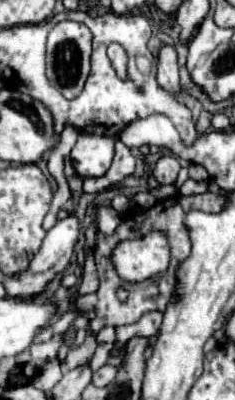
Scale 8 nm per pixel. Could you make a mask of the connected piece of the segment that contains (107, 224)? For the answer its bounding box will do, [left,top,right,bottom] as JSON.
[97,206,121,235]

